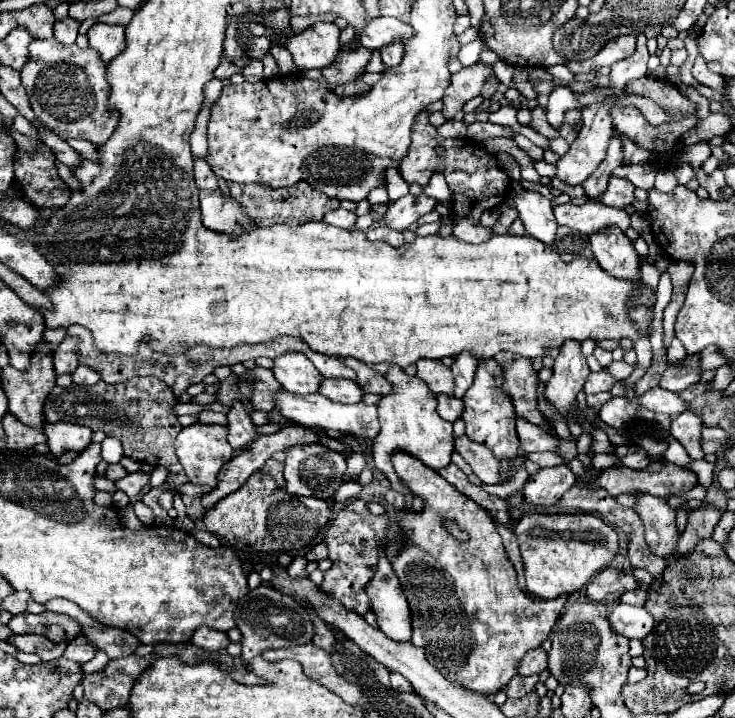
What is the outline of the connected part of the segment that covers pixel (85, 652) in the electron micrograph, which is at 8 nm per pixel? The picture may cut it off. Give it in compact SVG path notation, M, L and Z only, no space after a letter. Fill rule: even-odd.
M78 635L74 641L70 641L70 643L66 645L64 657L66 657L66 659L72 659L72 661L78 661L78 663L86 663L86 661L90 661L96 653L98 653L98 649L86 639L86 635Z

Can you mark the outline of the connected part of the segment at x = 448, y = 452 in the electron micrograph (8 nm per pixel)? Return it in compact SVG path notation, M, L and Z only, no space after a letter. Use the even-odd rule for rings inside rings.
M390 365L390 371L386 373L386 379L394 385L394 391L378 403L378 417L380 417L380 431L372 439L372 457L374 465L388 477L392 483L392 489L402 495L412 495L410 489L404 487L404 483L398 479L394 467L392 467L392 453L404 451L422 463L426 463L430 469L440 471L452 461L454 453L454 437L452 437L452 423L446 423L436 413L434 393L428 391L426 383L420 383L418 377L410 377L404 373L404 369Z

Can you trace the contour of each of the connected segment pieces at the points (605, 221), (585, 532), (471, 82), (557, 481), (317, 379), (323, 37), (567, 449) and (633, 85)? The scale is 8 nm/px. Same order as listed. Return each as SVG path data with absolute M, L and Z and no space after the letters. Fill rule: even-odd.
M586 201L580 207L572 203L558 205L554 207L554 215L558 225L566 225L584 235L592 235L608 227L618 227L622 231L630 227L630 215L624 209L606 207L604 203L596 203L596 201Z
M526 513L516 523L524 561L526 589L540 599L556 599L580 591L618 553L618 535L592 513Z
M484 65L464 67L460 73L452 75L450 87L446 87L446 95L442 97L442 103L444 103L442 115L446 119L452 119L468 99L476 97L482 91L482 85L490 75L492 75L492 69Z
M568 465L540 469L538 473L530 475L522 489L524 503L528 503L530 507L552 507L574 483L576 475Z
M286 353L274 359L272 371L274 371L276 381L286 391L298 393L298 395L316 393L322 383L322 375L318 375L318 369L302 353Z
M316 23L298 35L290 35L286 43L300 71L324 69L332 65L340 51L340 29L332 23Z
M560 439L560 445L558 445L558 451L556 453L560 457L564 457L566 461L572 461L576 457L576 453L572 453L574 447L576 447L576 443L572 439Z
M642 77L636 81L630 81L626 85L626 91L630 93L638 93L644 95L652 101L656 101L660 107L664 107L666 111L686 111L686 113L694 113L696 105L692 101L688 101L686 97L682 97L682 93L678 91L678 87L674 87L668 81L662 79L654 79L654 77Z

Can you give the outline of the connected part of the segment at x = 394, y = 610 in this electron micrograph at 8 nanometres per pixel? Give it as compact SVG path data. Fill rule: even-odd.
M380 555L378 571L366 585L366 593L372 601L372 611L378 619L380 631L394 641L410 641L412 619L404 591L394 575L394 569L386 555Z

